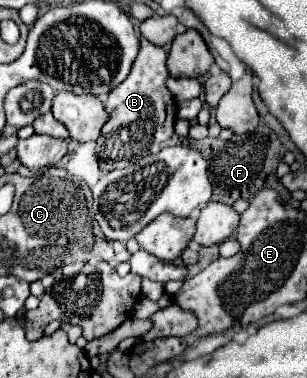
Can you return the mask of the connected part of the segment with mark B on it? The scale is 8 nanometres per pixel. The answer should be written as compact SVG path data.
M142 39L140 53L134 61L130 75L110 93L106 101L106 111L110 113L110 119L104 125L96 147L102 159L104 173L134 163L136 159L148 155L154 145L160 145L174 135L176 101L166 87L166 55L168 51L164 47L156 47Z

